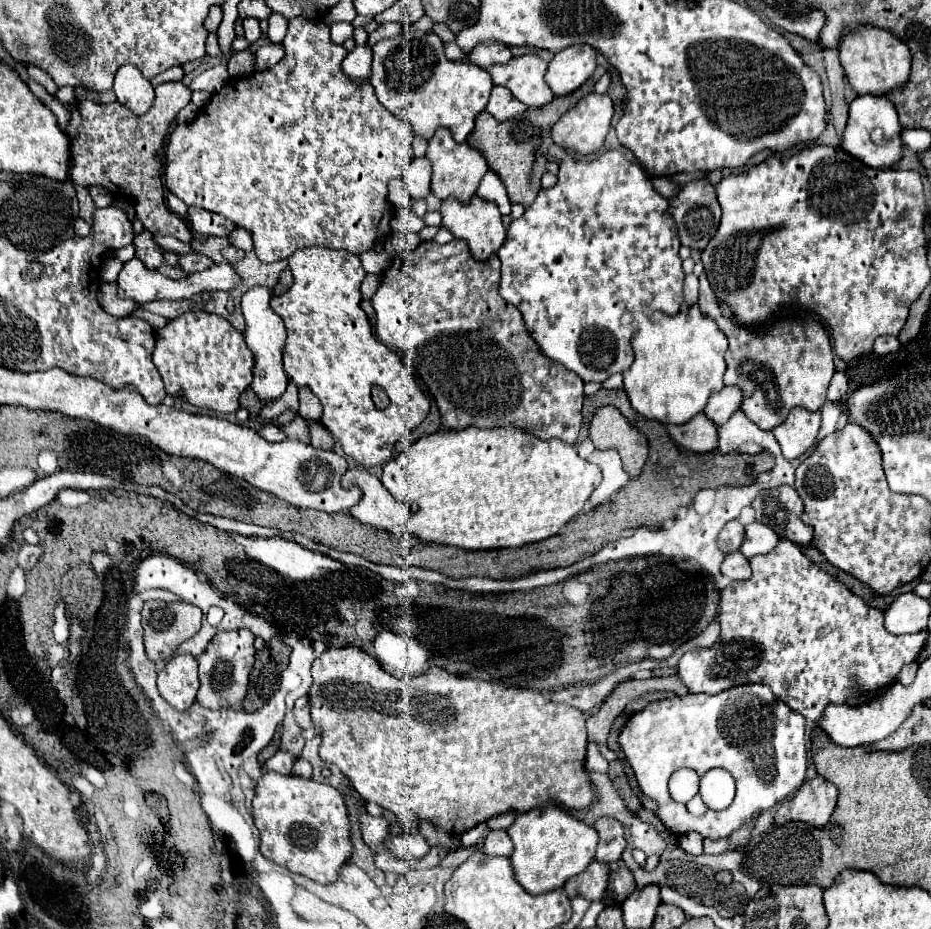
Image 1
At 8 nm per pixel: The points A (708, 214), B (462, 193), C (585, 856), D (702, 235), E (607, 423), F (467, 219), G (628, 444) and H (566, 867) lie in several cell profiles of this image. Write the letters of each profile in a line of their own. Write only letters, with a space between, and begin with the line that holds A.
A D
B
C H
E G
F

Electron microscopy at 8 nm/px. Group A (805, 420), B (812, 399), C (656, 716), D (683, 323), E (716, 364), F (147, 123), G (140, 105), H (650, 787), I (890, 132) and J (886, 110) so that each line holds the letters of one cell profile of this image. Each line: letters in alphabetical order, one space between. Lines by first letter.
A
B
C H
D E
F
G
I J

